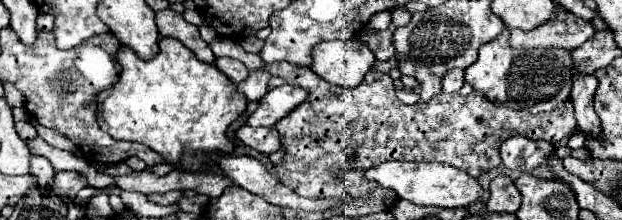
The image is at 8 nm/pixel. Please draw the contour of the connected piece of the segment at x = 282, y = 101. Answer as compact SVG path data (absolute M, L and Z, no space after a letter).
M282 84L268 92L260 104L258 110L254 110L246 124L250 126L274 126L278 120L282 120L286 114L290 114L302 100L306 100L308 92L290 84Z

